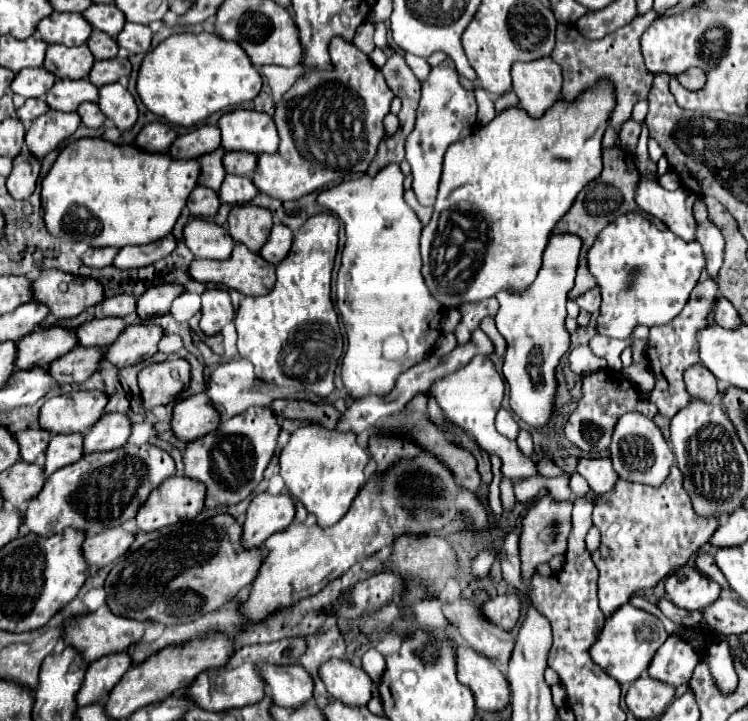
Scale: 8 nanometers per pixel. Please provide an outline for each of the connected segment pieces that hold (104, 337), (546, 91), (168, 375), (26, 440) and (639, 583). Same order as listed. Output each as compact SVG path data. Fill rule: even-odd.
M100 318L80 324L74 332L78 338L78 346L98 346L106 350L120 336L120 330L124 330L120 318Z
M552 58L516 62L516 66L512 66L512 90L518 96L520 106L532 118L540 118L562 98L562 70Z
M164 360L150 362L138 374L140 398L148 410L154 410L158 404L174 402L190 382L190 366L186 360Z
M28 428L14 434L14 440L20 446L20 458L24 462L36 462L44 456L44 446L48 446L48 434L40 428Z
M672 466L670 476L658 488L618 480L612 492L598 496L594 526L600 530L600 548L592 552L592 560L600 572L600 610L610 618L634 592L652 588L670 572L682 568L710 540L718 522L708 522L692 510L692 502L684 494L680 470Z

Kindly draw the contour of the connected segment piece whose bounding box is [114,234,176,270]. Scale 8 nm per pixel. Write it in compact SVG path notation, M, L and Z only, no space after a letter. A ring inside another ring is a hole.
M168 234L168 238L160 238L160 242L150 242L148 246L126 246L114 258L116 268L144 268L162 258L166 258L176 248L176 238Z

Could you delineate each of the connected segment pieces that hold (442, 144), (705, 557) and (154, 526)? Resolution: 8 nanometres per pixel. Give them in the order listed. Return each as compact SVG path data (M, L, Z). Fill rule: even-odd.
M450 58L430 70L430 76L422 80L422 98L418 104L416 126L406 138L406 160L412 168L412 190L422 206L434 206L438 182L442 174L444 152L450 144L470 136L476 130L476 100L474 94L464 90L460 76Z
M698 552L698 554L694 556L694 566L696 566L702 574L706 574L708 578L712 578L712 580L716 580L716 582L720 582L720 586L722 586L724 590L728 588L728 582L724 582L724 576L720 574L720 568L712 562L712 556L710 556L710 554Z
M186 476L166 478L136 514L138 530L152 532L180 520L192 520L204 510L204 486Z

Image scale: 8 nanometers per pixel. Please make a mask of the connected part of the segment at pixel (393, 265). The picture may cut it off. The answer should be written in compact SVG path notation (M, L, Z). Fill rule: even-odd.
M398 164L384 166L376 176L340 182L318 194L316 202L344 222L346 244L342 250L342 266L338 280L344 278L346 302L350 310L342 310L348 334L348 350L342 360L342 382L350 398L368 394L386 396L396 378L432 354L444 312L428 294L420 274L420 232L422 224L416 212L404 202L404 174ZM388 336L402 336L408 342L408 362L390 362L382 354L382 342Z

